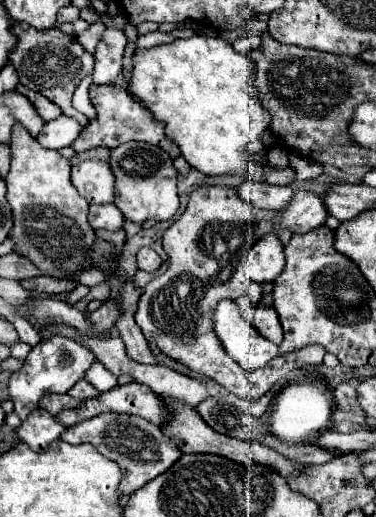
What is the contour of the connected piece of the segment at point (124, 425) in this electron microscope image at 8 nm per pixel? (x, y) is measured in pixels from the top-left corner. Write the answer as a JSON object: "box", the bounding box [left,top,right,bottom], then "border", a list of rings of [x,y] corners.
{"box":[60,413,182,495],"border":[[[106,413],[100,417],[92,417],[90,421],[82,421],[78,425],[66,427],[66,431],[60,437],[62,441],[70,445],[90,443],[102,453],[106,459],[118,463],[122,469],[122,485],[118,485],[118,495],[130,495],[160,473],[168,471],[180,457],[182,451],[162,433],[160,427],[154,423],[138,417],[138,415],[118,415],[118,413]]]}

